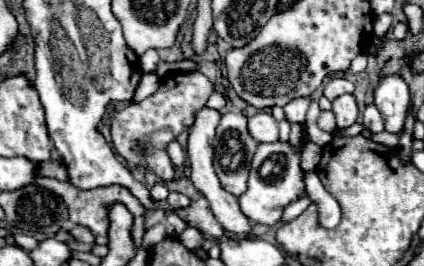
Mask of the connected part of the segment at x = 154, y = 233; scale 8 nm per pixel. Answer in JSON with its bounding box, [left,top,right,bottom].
[143,224,167,250]

